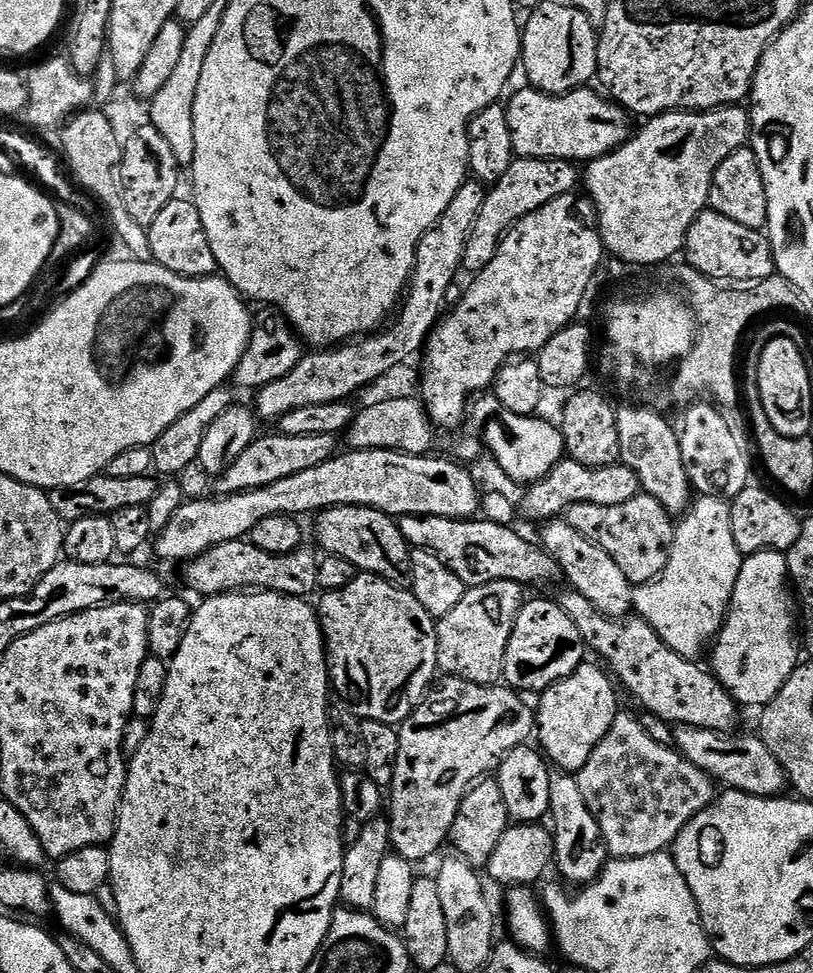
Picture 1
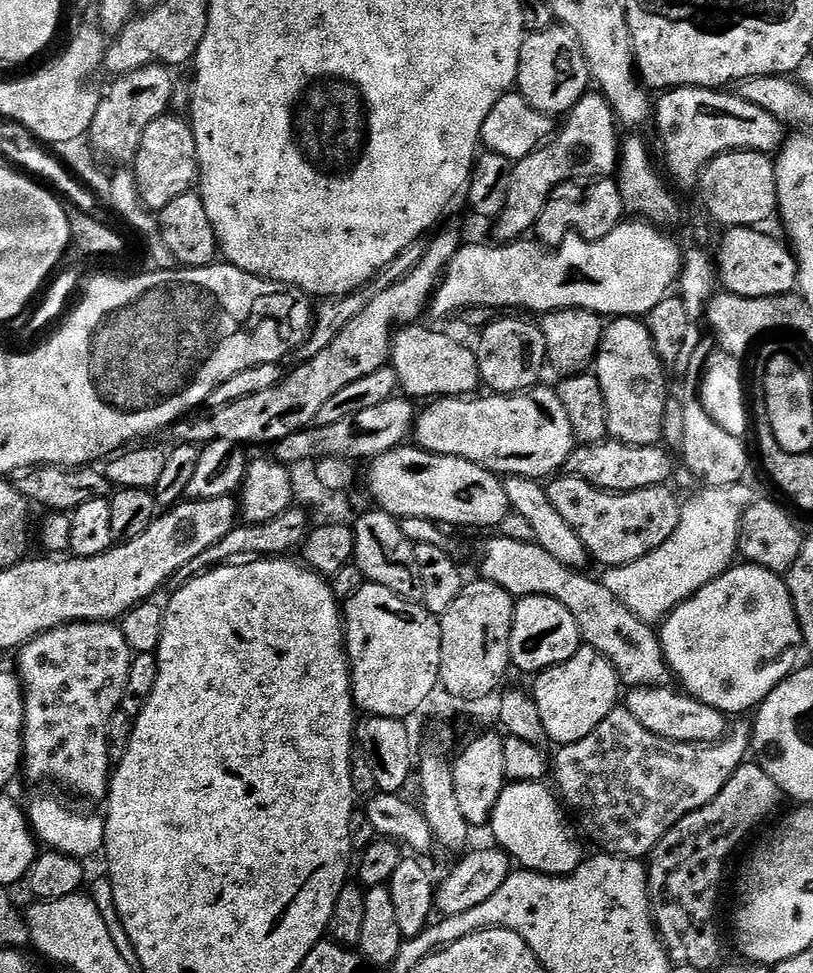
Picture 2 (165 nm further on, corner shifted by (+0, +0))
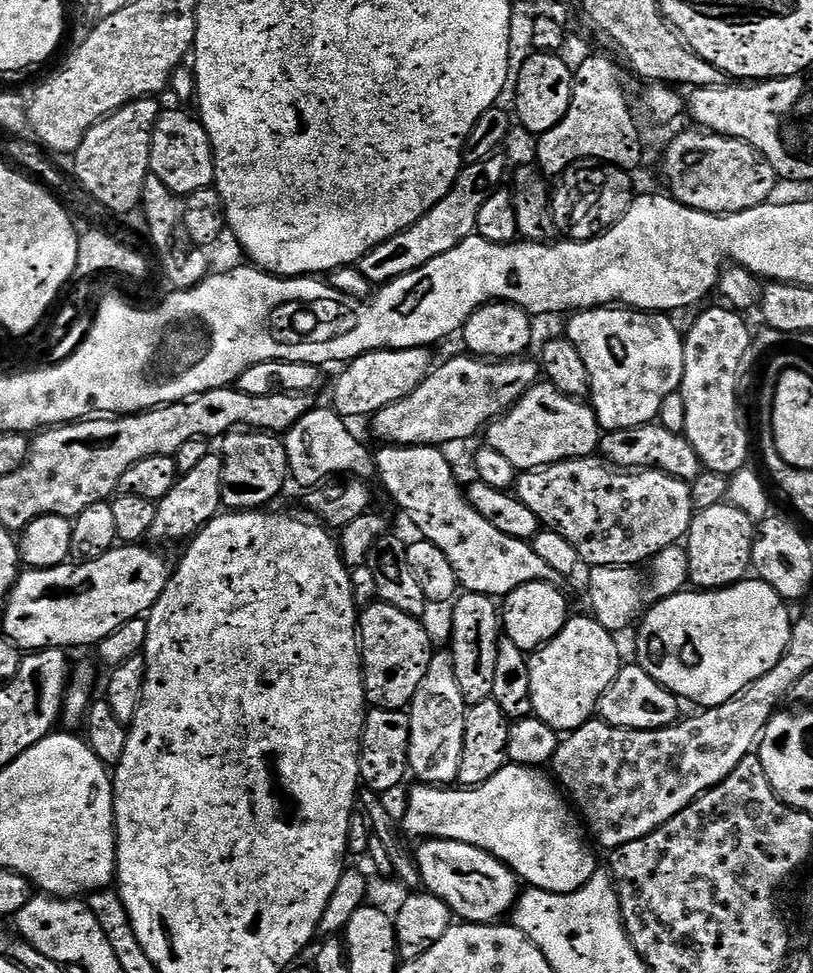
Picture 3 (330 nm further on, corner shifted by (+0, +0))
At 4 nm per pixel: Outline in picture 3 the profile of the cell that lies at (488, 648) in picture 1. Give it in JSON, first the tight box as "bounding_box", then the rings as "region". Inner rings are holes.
{"bounding_box":[452,592,502,705],"region":[[[464,592],[452,608],[452,661],[458,674],[458,686],[469,705],[492,699],[494,669],[498,663],[498,646],[502,639],[502,612],[490,596]]]}

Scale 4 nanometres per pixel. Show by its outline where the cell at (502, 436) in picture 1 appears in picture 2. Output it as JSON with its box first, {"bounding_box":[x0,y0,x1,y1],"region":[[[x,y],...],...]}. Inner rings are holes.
{"bounding_box":[390,322,482,400],"region":[[[418,322],[403,325],[393,333],[390,366],[395,370],[397,385],[401,391],[414,400],[419,400],[418,398],[433,400],[442,396],[470,396],[477,393],[479,391],[477,388],[480,388],[482,383],[475,351],[444,332],[422,325]]]}

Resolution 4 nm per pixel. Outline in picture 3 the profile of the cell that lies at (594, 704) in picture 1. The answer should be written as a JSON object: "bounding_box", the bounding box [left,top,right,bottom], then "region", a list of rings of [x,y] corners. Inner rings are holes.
{"bounding_box":[530,615,622,734],"region":[[[573,615],[563,630],[543,648],[531,653],[530,698],[532,715],[557,734],[570,734],[597,715],[602,694],[622,667],[617,637],[604,629],[595,616]]]}

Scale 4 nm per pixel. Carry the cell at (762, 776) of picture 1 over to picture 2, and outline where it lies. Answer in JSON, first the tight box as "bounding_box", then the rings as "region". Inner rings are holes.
{"bounding_box":[622,686,730,744],"region":[[[672,686],[633,688],[623,697],[622,704],[642,726],[646,726],[646,730],[650,730],[650,734],[658,734],[674,742],[713,744],[716,740],[723,740],[730,728],[730,720],[725,713]]]}

